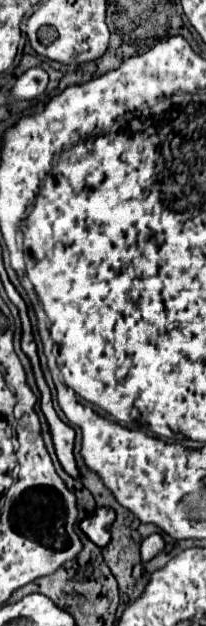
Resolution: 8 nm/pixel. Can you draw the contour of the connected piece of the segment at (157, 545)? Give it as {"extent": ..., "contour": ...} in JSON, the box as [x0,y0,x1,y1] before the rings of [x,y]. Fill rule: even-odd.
{"extent":[141,534,163,562],"contour":[[[151,534],[149,538],[145,538],[143,540],[143,544],[141,544],[141,560],[143,562],[147,562],[147,560],[151,560],[153,556],[157,556],[159,552],[163,552],[163,538],[159,536],[159,534]]]}

